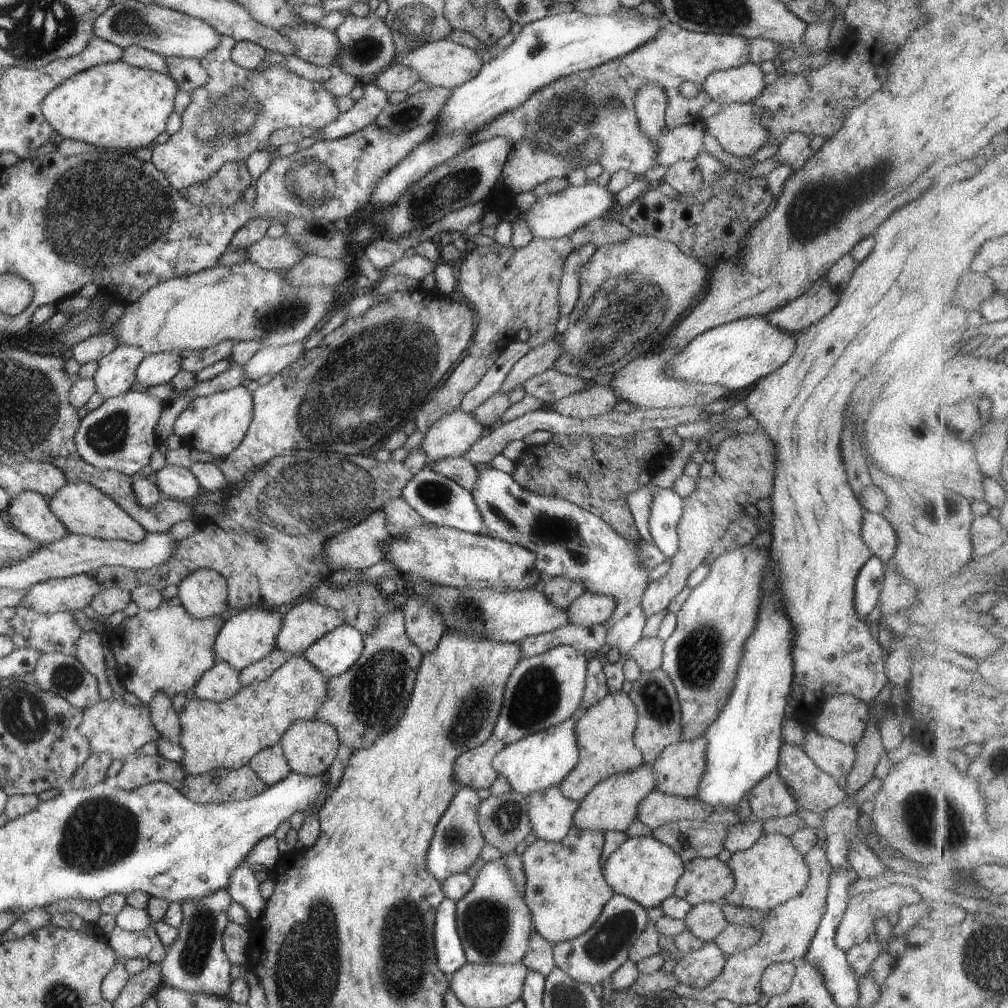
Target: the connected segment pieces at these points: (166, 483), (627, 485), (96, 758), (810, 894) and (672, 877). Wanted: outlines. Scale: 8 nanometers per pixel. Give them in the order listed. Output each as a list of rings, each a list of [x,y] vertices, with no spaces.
[[[165,465],[154,473],[156,485],[163,496],[190,502],[196,500],[203,492],[198,479],[185,467]]]
[[[654,429],[625,437],[553,434],[550,442],[540,446],[530,445],[525,449],[521,458],[515,461],[516,468],[512,476],[522,488],[538,495],[570,501],[601,518],[624,538],[639,541],[641,536],[630,512],[627,494],[649,485],[654,470],[658,468],[660,456],[670,454],[672,451],[660,438],[660,430]]]
[[[90,753],[86,762],[70,778],[74,788],[87,789],[102,781],[108,780],[106,771],[110,768],[113,758],[110,753]]]
[[[818,841],[812,850],[803,855],[810,871],[806,888],[794,898],[779,904],[766,913],[760,940],[755,945],[727,957],[722,972],[704,988],[697,989],[692,985],[679,982],[675,986],[674,992],[678,996],[701,1000],[708,1004],[715,1003],[719,998],[725,998],[736,1006],[757,1003],[763,993],[761,991],[761,978],[768,966],[781,962],[798,963],[806,954],[810,941],[818,930],[821,918],[827,908],[829,876],[833,869],[827,859],[826,852],[826,843]]]
[[[653,836],[628,837],[608,858],[603,875],[605,881],[618,893],[652,908],[675,894],[675,886],[685,869],[685,862],[668,846]]]

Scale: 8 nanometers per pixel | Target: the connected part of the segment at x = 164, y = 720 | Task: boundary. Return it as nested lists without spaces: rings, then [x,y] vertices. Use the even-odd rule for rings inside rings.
[[[156,691],[149,702],[152,724],[159,730],[161,737],[170,739],[173,743],[179,742],[181,722],[179,714],[173,707],[173,699],[165,692]]]

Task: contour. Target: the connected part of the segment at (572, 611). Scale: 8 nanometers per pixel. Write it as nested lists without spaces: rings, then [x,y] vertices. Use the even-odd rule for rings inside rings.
[[[585,590],[567,608],[569,622],[585,627],[602,625],[610,618],[616,605],[614,597]]]

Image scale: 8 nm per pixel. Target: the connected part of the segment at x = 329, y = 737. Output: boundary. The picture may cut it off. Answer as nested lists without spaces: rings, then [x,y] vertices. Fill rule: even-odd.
[[[316,718],[294,721],[280,742],[291,770],[309,777],[328,771],[339,743],[336,729]]]

